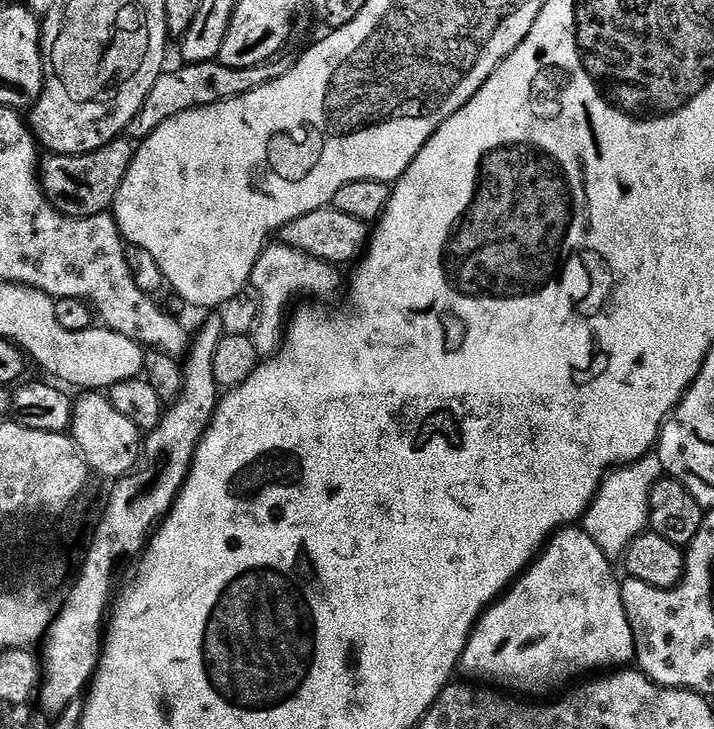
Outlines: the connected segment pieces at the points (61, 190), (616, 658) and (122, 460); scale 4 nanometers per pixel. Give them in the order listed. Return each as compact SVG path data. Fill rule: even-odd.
M128 138L111 140L93 152L77 156L49 155L43 161L40 173L40 185L52 201L52 205L67 216L102 216L111 209L118 190L130 170L130 162L136 157L136 148Z
M583 527L561 528L545 544L544 551L524 569L524 573L512 581L512 587L480 615L476 629L466 642L459 671L465 672L469 681L495 686L512 694L525 692L528 698L540 698L543 692L583 672L596 674L601 670L631 665L636 658L636 643L622 602L621 581L616 580L612 568L613 561L598 550L598 542L594 542Z
M88 390L75 397L72 406L72 441L82 454L93 473L105 476L108 482L121 480L135 472L142 451L142 433L129 422L114 406L110 406L107 395L96 390ZM80 396L80 397L79 397Z

